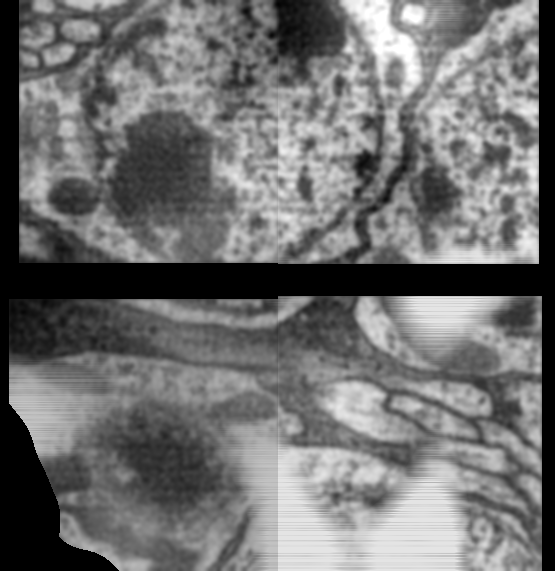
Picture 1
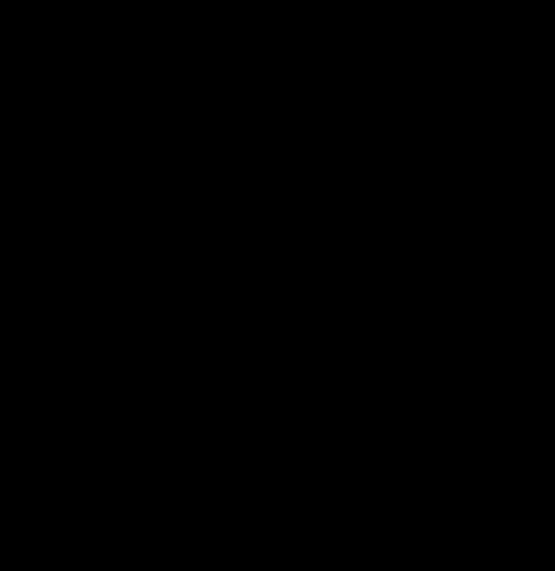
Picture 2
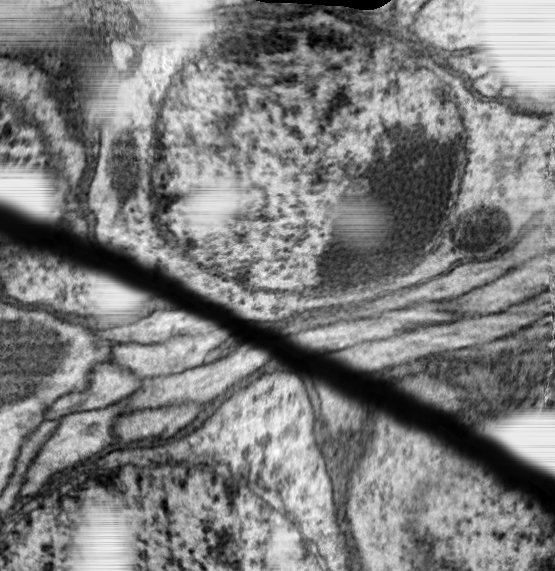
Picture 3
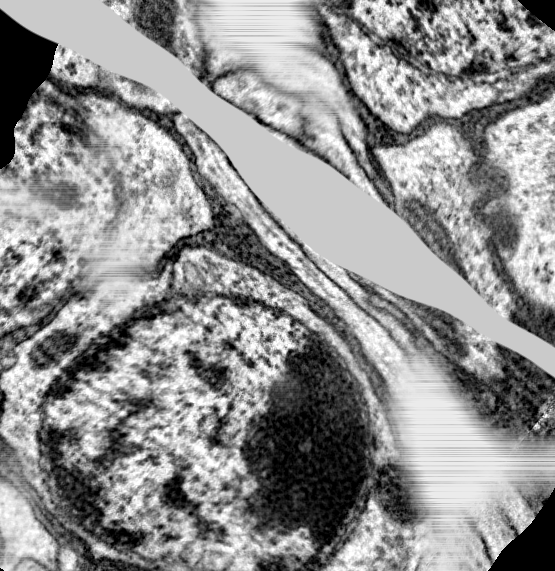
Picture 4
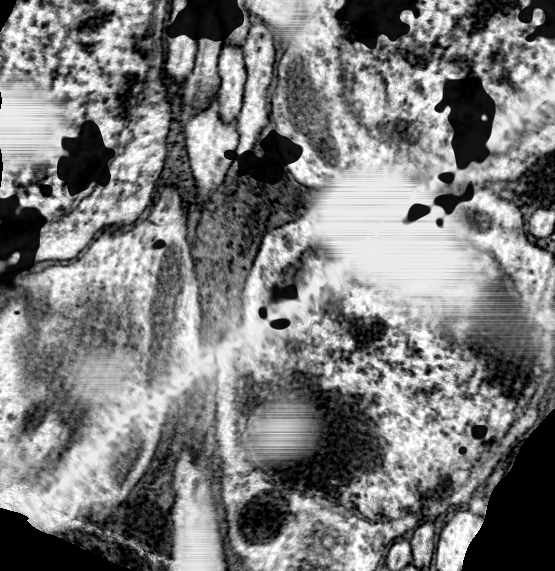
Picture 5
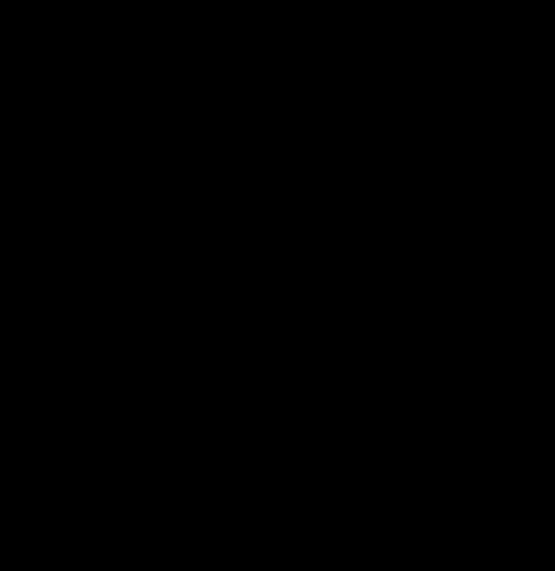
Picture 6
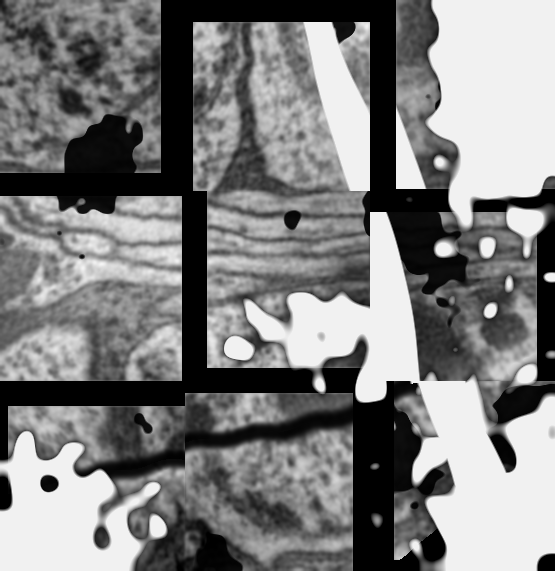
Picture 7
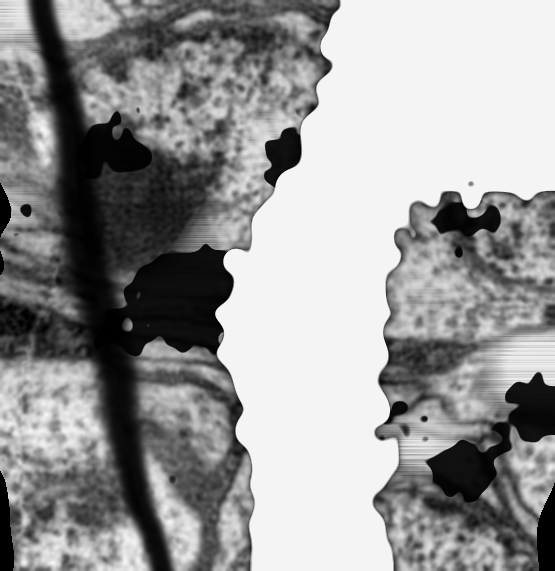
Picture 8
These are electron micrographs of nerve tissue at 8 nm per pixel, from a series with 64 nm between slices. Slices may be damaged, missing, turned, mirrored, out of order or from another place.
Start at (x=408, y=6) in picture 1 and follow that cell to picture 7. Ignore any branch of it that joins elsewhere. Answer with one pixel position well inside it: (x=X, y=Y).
(x=185, y=546)

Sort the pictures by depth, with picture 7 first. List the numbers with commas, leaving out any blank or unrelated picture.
7, 8, 3, 4, 5, 1

